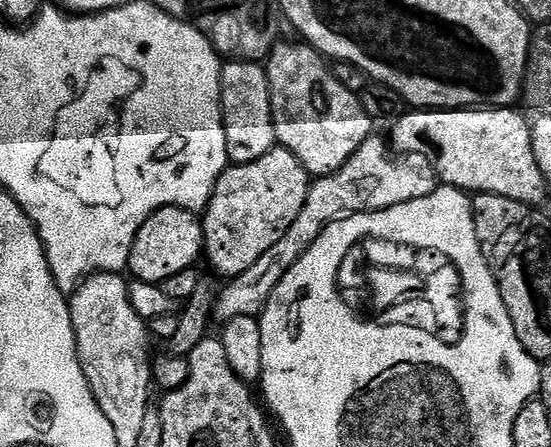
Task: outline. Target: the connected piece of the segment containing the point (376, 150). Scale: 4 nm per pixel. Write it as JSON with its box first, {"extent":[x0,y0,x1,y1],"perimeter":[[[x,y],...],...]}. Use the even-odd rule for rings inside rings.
{"extent":[216,135,439,322],"perimeter":[[[370,135],[365,142],[339,167],[337,173],[327,173],[310,184],[307,191],[307,203],[303,203],[303,211],[295,218],[295,223],[287,227],[287,235],[267,251],[243,275],[232,278],[229,285],[220,290],[217,298],[216,316],[222,322],[235,319],[239,315],[257,317],[265,308],[271,291],[287,275],[287,271],[315,243],[315,239],[332,221],[340,221],[342,217],[354,217],[357,213],[378,213],[391,207],[399,207],[399,203],[407,203],[411,199],[423,199],[423,195],[431,195],[439,187],[437,173],[427,159],[418,153],[398,155],[391,148],[390,142],[377,135]]]}

